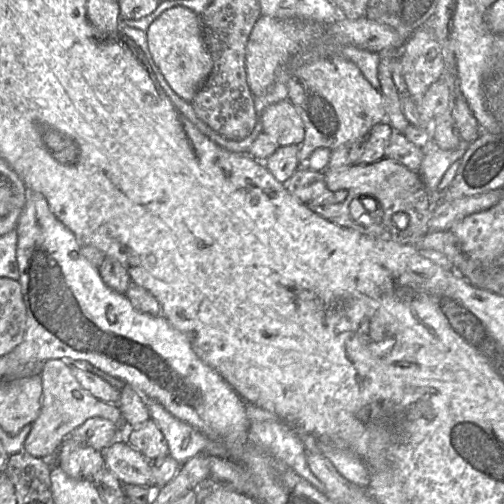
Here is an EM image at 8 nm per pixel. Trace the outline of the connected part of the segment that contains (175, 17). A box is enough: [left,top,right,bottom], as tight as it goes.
[146,6,213,102]

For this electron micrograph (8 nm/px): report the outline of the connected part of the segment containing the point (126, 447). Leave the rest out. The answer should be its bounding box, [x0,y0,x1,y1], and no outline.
[103,438,155,487]

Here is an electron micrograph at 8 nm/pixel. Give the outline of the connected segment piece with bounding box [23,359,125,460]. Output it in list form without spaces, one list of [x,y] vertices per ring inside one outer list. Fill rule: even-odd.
[[[50,359],[43,362],[40,376],[43,387],[41,410],[37,419],[31,424],[31,431],[23,446],[23,451],[28,454],[48,460],[57,454],[66,437],[93,417],[108,419],[120,428],[125,425],[118,405],[99,400],[84,389],[74,376],[71,366],[62,359]]]

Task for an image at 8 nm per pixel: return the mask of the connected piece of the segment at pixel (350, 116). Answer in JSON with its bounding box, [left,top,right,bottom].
[287,57,386,168]

